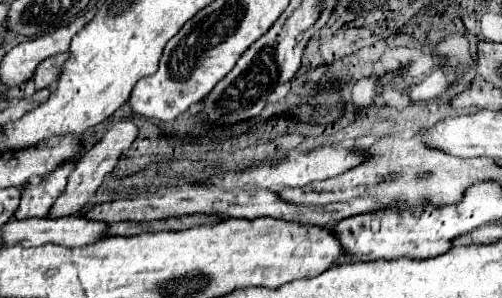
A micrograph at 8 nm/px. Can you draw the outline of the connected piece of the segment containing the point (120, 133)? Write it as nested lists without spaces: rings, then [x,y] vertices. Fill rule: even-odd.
[[[122,121],[122,125],[114,125],[90,151],[86,151],[78,165],[76,171],[72,171],[70,179],[68,179],[68,191],[64,191],[64,195],[60,195],[60,199],[56,199],[54,207],[52,207],[52,215],[48,217],[64,217],[64,215],[76,215],[84,203],[88,203],[88,199],[98,191],[98,187],[104,183],[104,177],[108,173],[114,171],[116,163],[120,161],[120,157],[124,155],[124,151],[130,149],[130,145],[134,143],[134,139],[138,137],[138,127],[132,121]]]

